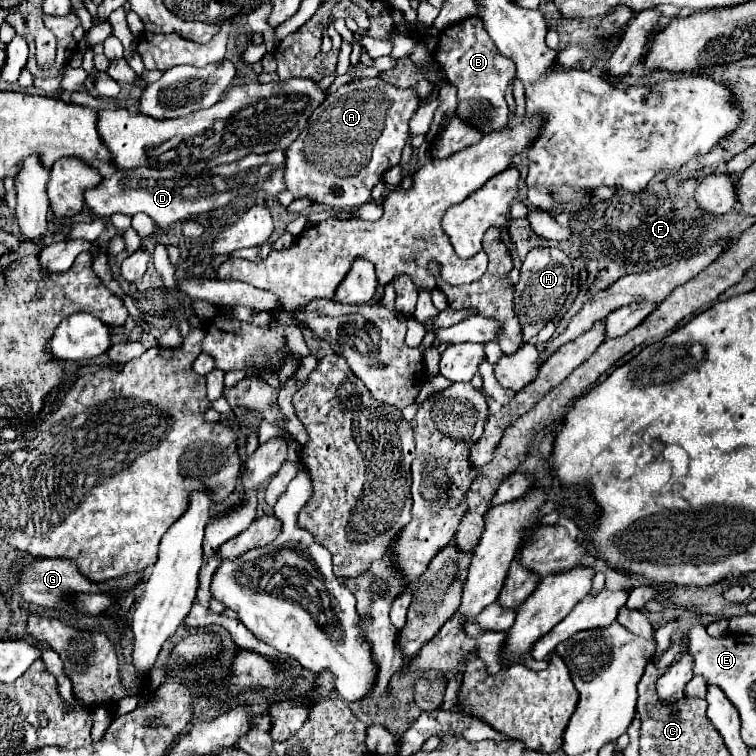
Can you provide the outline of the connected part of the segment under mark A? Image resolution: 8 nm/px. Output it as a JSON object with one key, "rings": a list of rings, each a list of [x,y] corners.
{"rings":[[[367,77],[351,81],[341,89],[333,91],[323,105],[319,105],[309,117],[309,129],[305,129],[285,151],[285,181],[287,189],[299,199],[309,197],[315,203],[331,205],[333,209],[359,209],[369,201],[371,189],[377,185],[381,175],[395,167],[401,159],[401,149],[409,135],[409,119],[419,109],[421,99],[411,89],[399,89],[381,77]]]}

